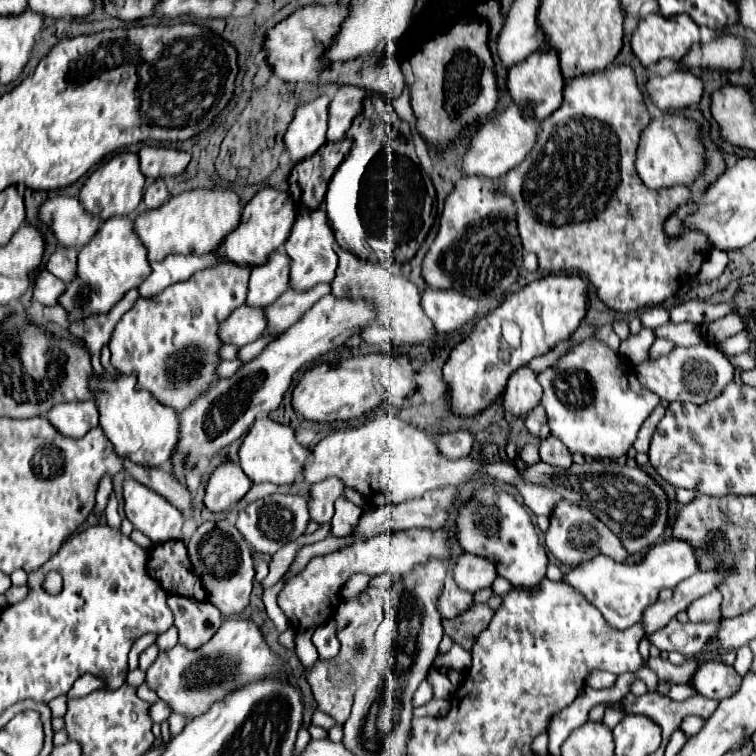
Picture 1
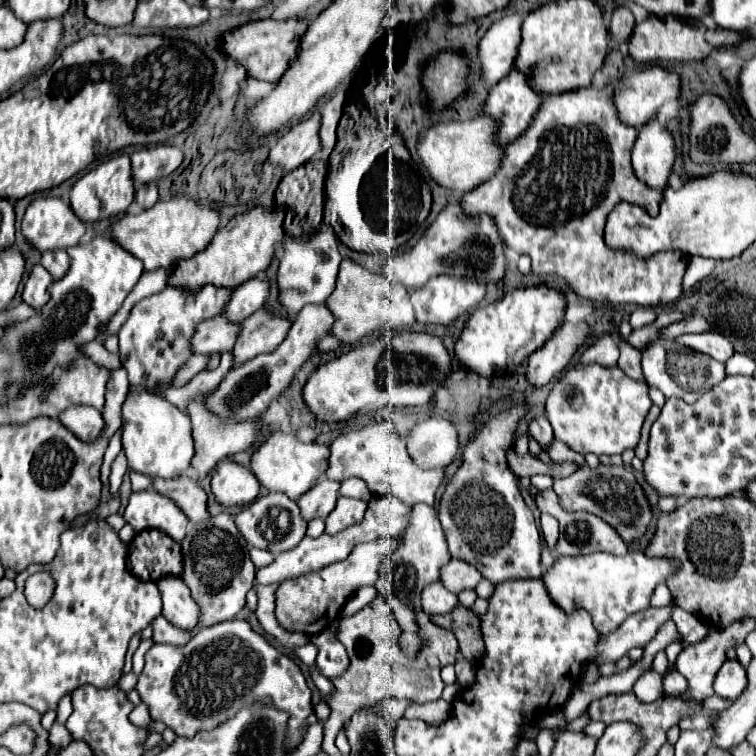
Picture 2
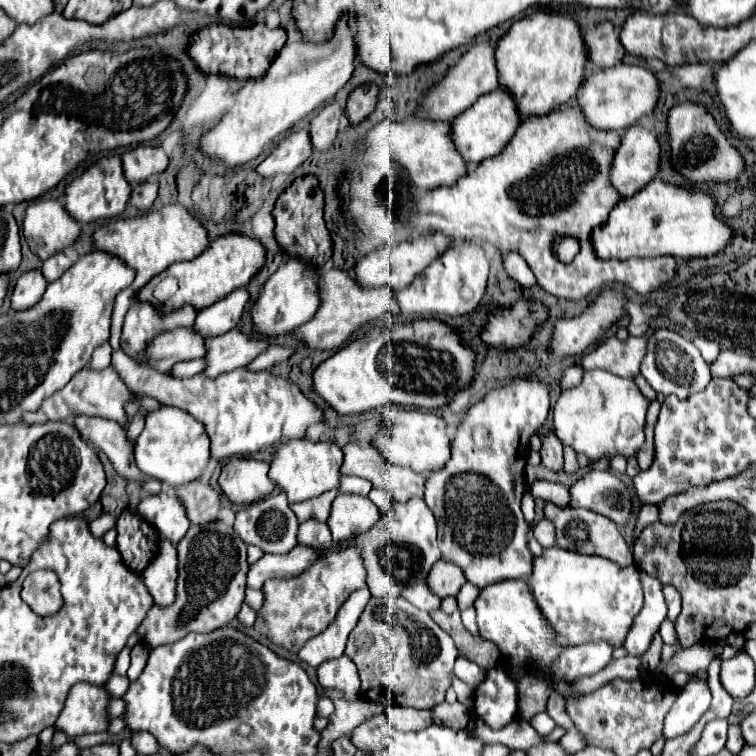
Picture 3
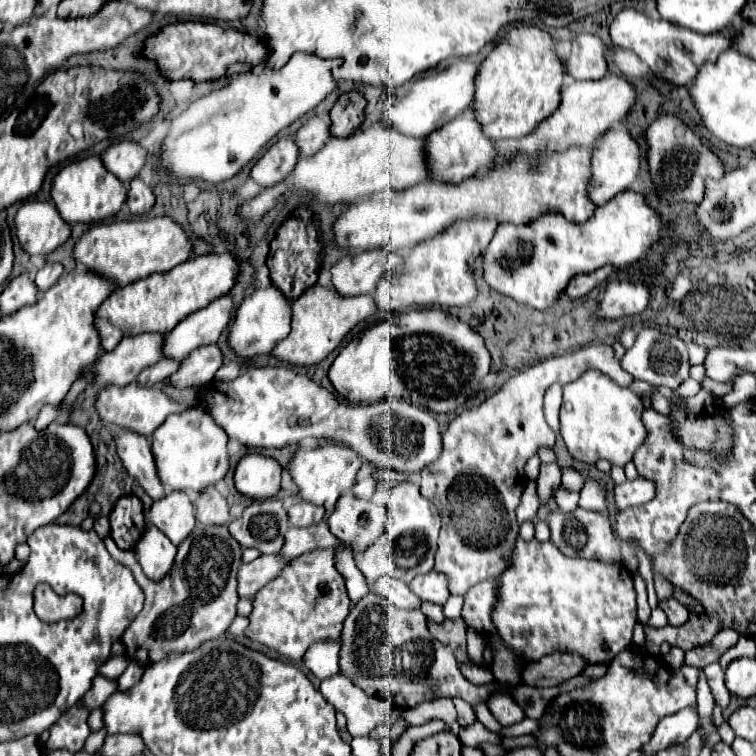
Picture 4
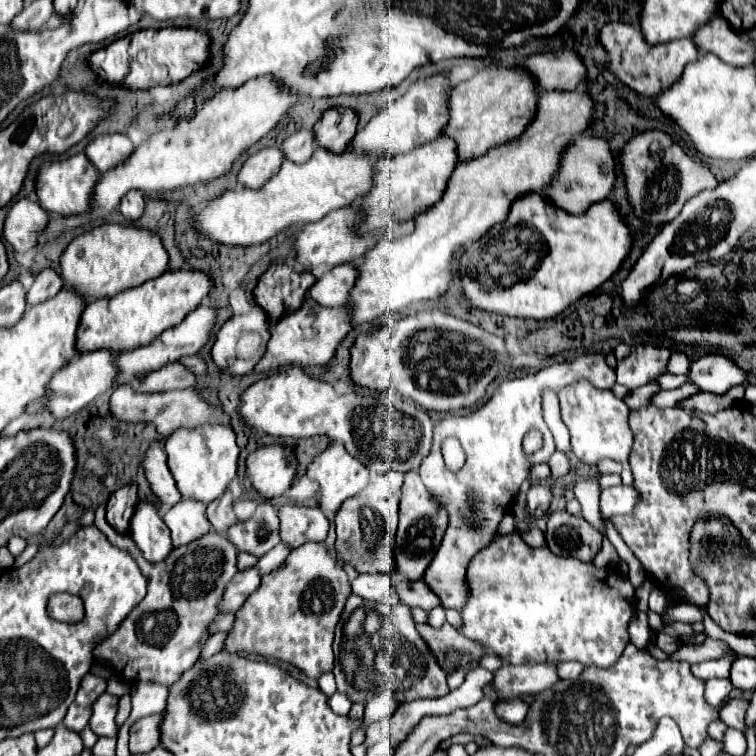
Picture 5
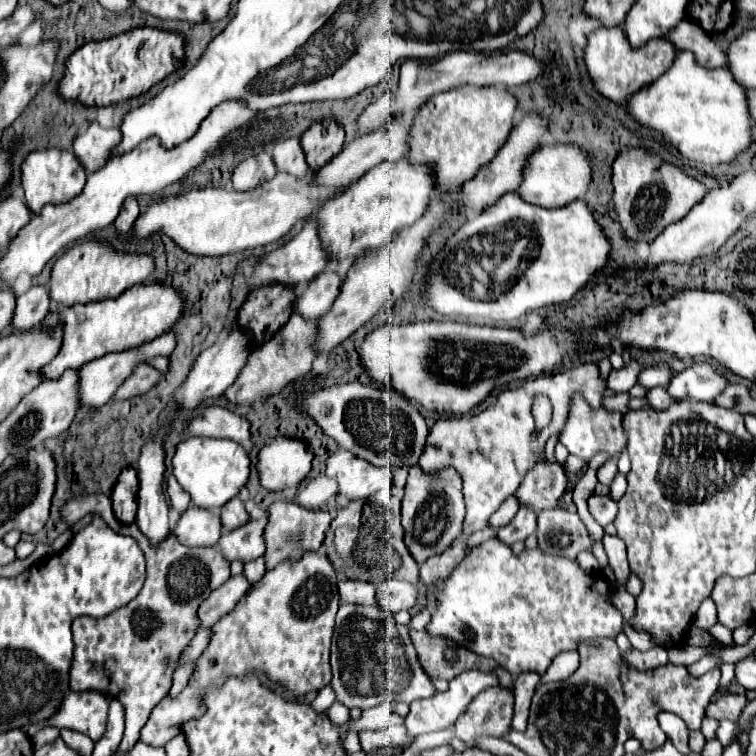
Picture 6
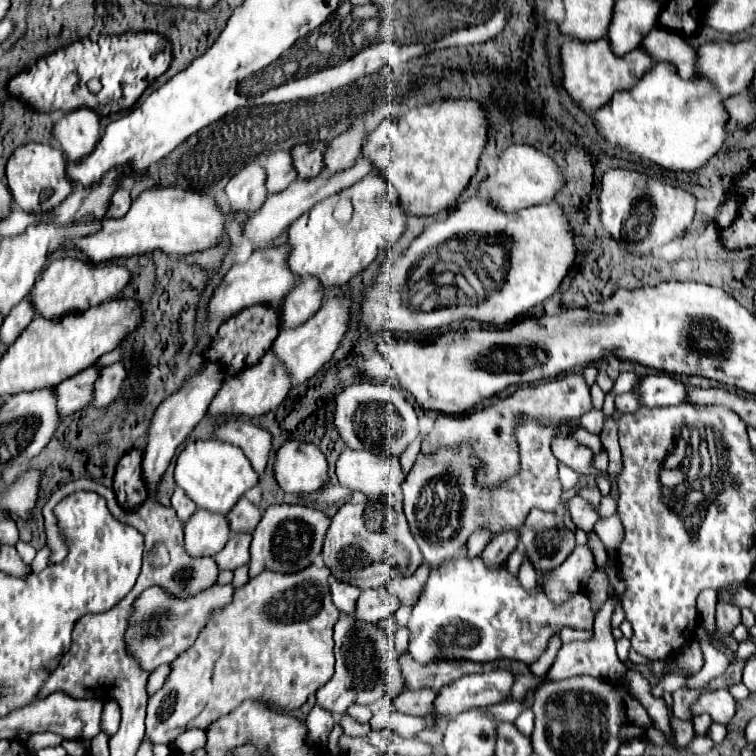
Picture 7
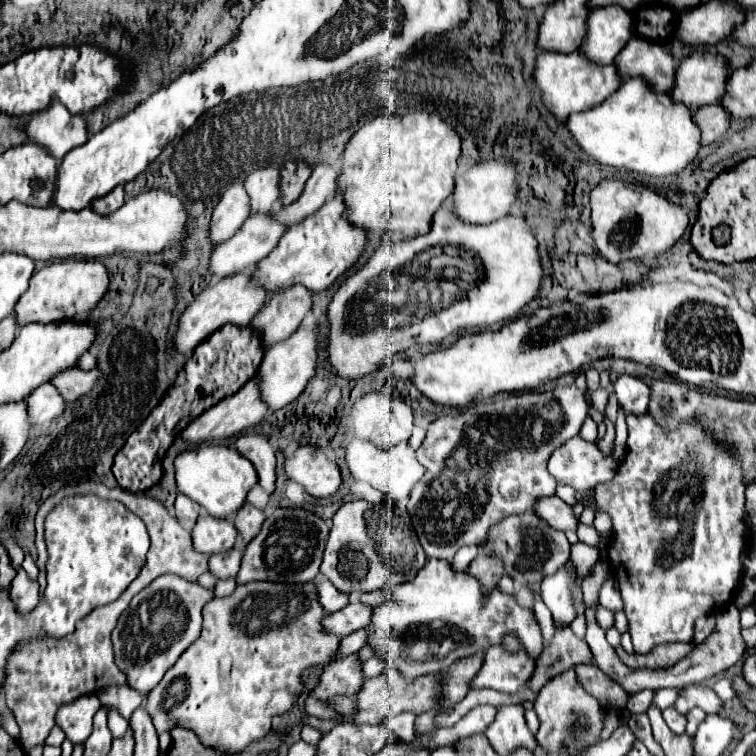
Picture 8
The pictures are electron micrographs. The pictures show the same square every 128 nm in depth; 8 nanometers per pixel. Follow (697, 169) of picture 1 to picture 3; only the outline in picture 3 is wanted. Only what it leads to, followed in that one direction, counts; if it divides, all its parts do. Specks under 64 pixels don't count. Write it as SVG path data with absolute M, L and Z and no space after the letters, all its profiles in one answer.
M642 126L626 128L620 148L612 160L610 184L620 192L620 198L636 194L658 172L660 144L654 134Z

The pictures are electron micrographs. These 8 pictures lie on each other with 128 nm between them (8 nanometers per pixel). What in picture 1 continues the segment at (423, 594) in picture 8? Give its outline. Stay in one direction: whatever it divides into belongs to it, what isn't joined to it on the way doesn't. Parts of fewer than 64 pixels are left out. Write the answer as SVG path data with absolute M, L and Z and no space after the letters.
M666 540L652 546L644 558L634 564L614 562L608 556L596 556L566 572L564 582L568 582L568 586L578 590L590 604L594 604L610 626L626 630L634 622L640 622L642 610L656 602L662 588L676 588L680 580L692 576L694 572L698 572L698 562L692 546L684 540Z

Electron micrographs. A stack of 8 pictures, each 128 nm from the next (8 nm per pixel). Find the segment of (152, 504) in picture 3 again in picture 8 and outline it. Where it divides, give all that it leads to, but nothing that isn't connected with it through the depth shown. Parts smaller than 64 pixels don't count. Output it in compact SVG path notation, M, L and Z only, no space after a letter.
M200 514L194 530L192 530L192 540L194 548L204 554L216 554L216 552L226 552L236 544L238 532L232 522L212 518L208 514Z

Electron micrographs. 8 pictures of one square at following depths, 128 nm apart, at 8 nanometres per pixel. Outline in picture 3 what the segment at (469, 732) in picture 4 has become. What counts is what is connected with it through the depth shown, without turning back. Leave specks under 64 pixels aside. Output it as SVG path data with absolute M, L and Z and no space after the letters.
M472 716L468 722L468 732L472 736L476 736L478 740L482 740L484 744L504 744L510 750L528 750L528 748L544 742L544 738L540 734L536 734L536 730L530 726L530 722L526 722L522 718L512 720L508 726L500 728L500 730L492 730L482 720L476 720L476 716Z

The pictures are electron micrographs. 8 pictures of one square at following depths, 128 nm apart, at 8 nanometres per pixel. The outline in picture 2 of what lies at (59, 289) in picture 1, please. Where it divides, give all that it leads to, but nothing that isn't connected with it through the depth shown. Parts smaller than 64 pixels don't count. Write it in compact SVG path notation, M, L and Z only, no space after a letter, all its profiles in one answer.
M34 266L34 270L30 272L26 284L24 284L24 292L22 292L22 300L32 306L32 308L40 308L42 304L48 302L48 286L52 284L52 276L48 274L48 270L44 266Z

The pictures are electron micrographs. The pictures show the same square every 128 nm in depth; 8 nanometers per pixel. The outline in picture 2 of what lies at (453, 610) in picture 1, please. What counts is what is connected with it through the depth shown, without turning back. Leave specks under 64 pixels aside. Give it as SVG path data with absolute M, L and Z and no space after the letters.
M440 582L428 584L422 592L422 608L426 614L446 614L458 604L458 596L448 592Z

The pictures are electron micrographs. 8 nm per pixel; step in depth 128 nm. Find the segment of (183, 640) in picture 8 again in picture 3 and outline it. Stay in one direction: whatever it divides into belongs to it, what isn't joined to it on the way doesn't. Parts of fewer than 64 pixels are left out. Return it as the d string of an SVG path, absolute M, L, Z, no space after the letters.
M296 546L292 552L286 554L264 554L258 562L250 564L246 586L248 588L262 588L262 584L268 578L292 578L298 576L312 564L316 558L320 558L320 552L312 552L310 548Z

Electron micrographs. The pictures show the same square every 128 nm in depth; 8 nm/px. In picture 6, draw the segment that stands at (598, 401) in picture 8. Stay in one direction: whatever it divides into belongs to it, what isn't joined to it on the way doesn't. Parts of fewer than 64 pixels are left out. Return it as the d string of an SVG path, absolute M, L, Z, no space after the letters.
M654 366L654 368L642 368L640 378L636 384L644 386L646 390L654 388L654 386L664 386L668 382L668 378L672 378L672 370L668 366Z

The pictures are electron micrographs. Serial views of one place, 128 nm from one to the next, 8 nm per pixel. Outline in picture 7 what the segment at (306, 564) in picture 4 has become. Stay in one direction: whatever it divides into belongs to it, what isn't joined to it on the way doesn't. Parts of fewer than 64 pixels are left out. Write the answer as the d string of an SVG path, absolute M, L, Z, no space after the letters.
M312 564L296 574L262 572L238 588L230 604L212 612L194 646L170 664L168 680L148 700L146 734L150 740L154 744L170 744L190 728L208 728L208 724L216 722L220 716L234 712L244 700L296 710L310 694L324 686L334 672L332 628L340 616L340 612L332 608L328 576L330 570L326 566Z

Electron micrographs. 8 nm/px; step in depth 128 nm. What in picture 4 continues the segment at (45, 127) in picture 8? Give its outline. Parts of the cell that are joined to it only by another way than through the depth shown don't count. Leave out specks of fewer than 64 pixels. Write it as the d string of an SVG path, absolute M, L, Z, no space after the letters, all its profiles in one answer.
M122 140L102 152L102 164L122 182L132 180L146 164L146 150L138 142Z

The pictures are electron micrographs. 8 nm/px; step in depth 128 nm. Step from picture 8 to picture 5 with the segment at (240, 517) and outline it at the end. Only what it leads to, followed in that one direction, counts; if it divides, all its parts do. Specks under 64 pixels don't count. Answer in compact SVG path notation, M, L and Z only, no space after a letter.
M226 492L220 500L214 500L208 504L208 520L210 524L214 526L214 530L218 530L220 534L224 534L232 524L238 522L234 510L232 510L232 504L234 504L234 498L230 492Z

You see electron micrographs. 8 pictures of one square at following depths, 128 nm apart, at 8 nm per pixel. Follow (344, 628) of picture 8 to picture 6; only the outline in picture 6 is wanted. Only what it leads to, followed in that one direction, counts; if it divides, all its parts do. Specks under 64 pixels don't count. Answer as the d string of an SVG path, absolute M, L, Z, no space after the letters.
M386 580L378 586L376 604L388 614L396 614L400 610L410 610L416 604L416 586L400 580Z

